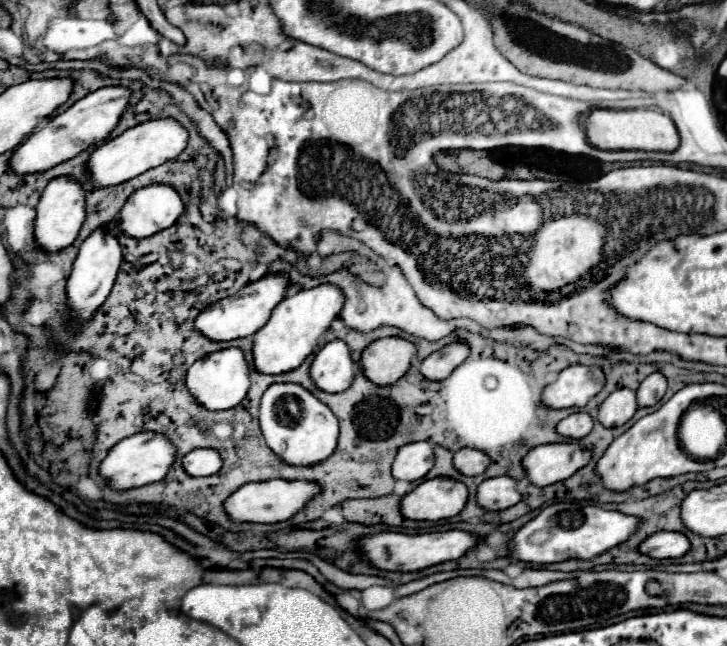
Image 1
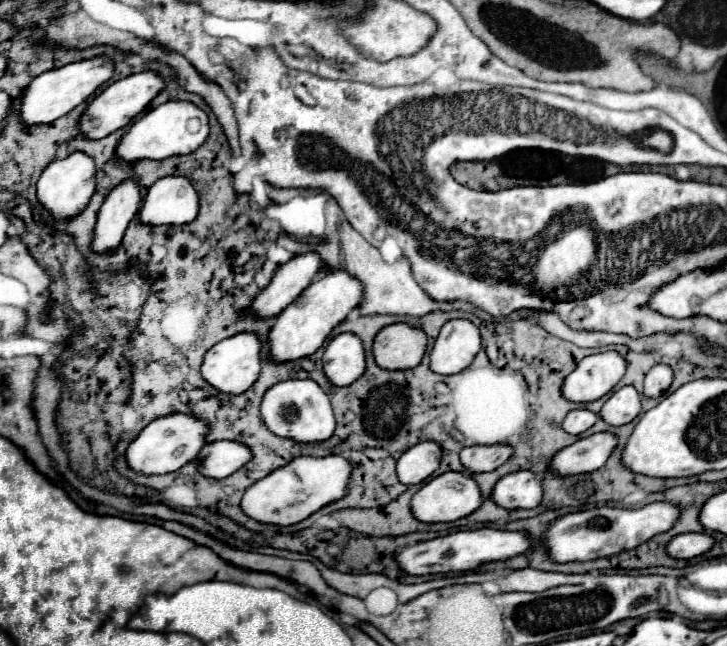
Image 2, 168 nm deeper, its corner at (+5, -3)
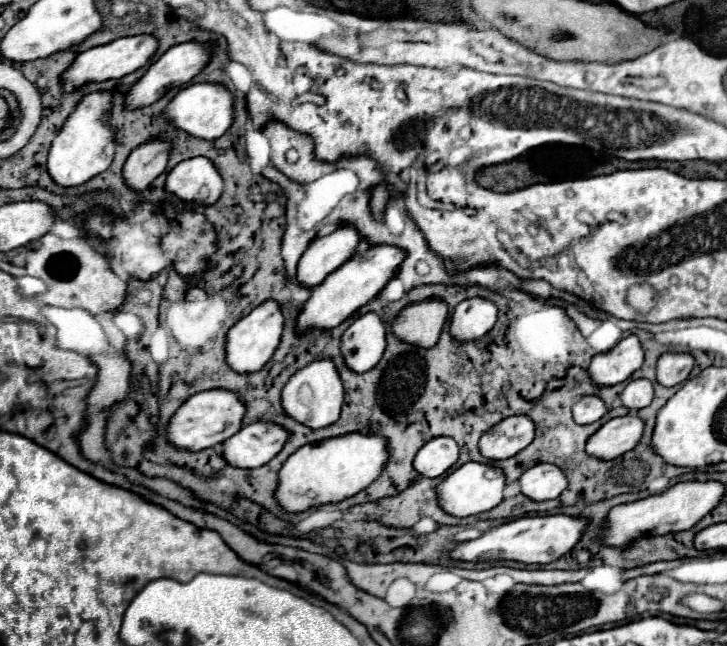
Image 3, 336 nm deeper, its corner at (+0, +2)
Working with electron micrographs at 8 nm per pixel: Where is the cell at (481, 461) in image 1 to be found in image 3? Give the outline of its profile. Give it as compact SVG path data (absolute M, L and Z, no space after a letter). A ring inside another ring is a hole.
M508 417L494 425L490 431L486 431L480 441L478 449L482 457L490 461L500 461L500 459L510 459L524 447L528 447L534 439L534 423L524 417Z

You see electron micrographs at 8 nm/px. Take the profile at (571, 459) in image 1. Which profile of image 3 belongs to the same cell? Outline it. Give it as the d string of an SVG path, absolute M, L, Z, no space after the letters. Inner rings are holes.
M636 413L610 419L590 437L590 441L586 441L586 453L590 453L590 457L602 457L604 461L620 457L634 449L642 437L642 429L644 423L636 417Z

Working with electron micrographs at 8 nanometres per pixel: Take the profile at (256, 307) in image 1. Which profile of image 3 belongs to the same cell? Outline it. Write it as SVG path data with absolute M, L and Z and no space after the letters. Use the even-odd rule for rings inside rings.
M342 225L330 235L314 239L298 261L296 281L308 289L320 285L328 273L354 255L358 243L360 235L352 225Z

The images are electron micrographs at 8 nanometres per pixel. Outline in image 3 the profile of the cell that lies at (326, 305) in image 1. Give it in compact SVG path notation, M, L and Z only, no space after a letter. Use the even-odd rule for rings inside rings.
M376 245L370 247L340 265L334 273L322 281L322 285L316 285L300 309L296 317L296 333L310 333L310 329L334 329L342 321L346 321L354 311L358 311L362 305L372 301L380 289L394 277L396 267L404 259L402 249L390 247L390 245Z

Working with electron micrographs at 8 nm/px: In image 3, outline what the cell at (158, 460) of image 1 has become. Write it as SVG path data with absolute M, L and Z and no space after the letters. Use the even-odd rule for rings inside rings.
M212 389L196 393L188 401L184 401L170 417L166 425L166 441L176 449L186 449L186 451L202 451L220 445L222 441L226 441L228 437L232 437L236 431L242 429L244 411L246 409L240 403L238 395L232 391Z

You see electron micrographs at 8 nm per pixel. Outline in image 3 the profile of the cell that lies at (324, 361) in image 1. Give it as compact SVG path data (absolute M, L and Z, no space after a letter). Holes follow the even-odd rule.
M376 313L358 317L342 335L340 353L348 369L354 373L366 373L372 369L386 347L386 329Z

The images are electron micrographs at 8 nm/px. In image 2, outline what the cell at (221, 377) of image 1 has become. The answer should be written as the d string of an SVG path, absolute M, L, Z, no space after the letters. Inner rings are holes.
M239 332L235 336L229 336L229 338L217 342L205 354L201 374L211 386L215 386L217 390L221 390L225 394L241 394L249 386L253 386L253 382L259 378L259 372L261 372L261 348L263 348L263 344L261 344L261 340L259 340L259 336L255 332Z

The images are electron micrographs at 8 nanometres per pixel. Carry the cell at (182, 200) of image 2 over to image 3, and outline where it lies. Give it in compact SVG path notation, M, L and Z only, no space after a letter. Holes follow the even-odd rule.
M194 157L178 163L166 179L164 189L180 201L210 207L222 193L222 177L206 157Z

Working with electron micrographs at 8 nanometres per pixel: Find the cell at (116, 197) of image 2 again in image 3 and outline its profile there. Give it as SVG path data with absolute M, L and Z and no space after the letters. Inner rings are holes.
M158 139L136 147L122 169L126 185L136 193L144 191L160 173L166 171L168 153L170 143L162 143Z

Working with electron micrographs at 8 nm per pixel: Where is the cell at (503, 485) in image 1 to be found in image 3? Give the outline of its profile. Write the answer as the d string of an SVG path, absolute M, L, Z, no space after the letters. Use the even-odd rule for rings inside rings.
M538 463L530 467L526 473L522 473L518 483L520 493L532 501L556 499L566 489L566 477L562 469L550 463Z

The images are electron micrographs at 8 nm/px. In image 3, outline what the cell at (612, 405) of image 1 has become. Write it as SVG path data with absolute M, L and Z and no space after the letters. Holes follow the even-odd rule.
M632 379L626 385L626 389L622 391L620 401L626 409L638 411L638 409L648 407L652 397L654 397L654 389L652 389L652 383L648 379Z

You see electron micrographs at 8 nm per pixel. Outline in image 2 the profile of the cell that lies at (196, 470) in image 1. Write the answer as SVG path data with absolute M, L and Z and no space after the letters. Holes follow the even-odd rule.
M217 440L207 444L205 450L201 450L197 464L201 474L219 480L241 470L251 460L253 452L247 444L235 440Z

